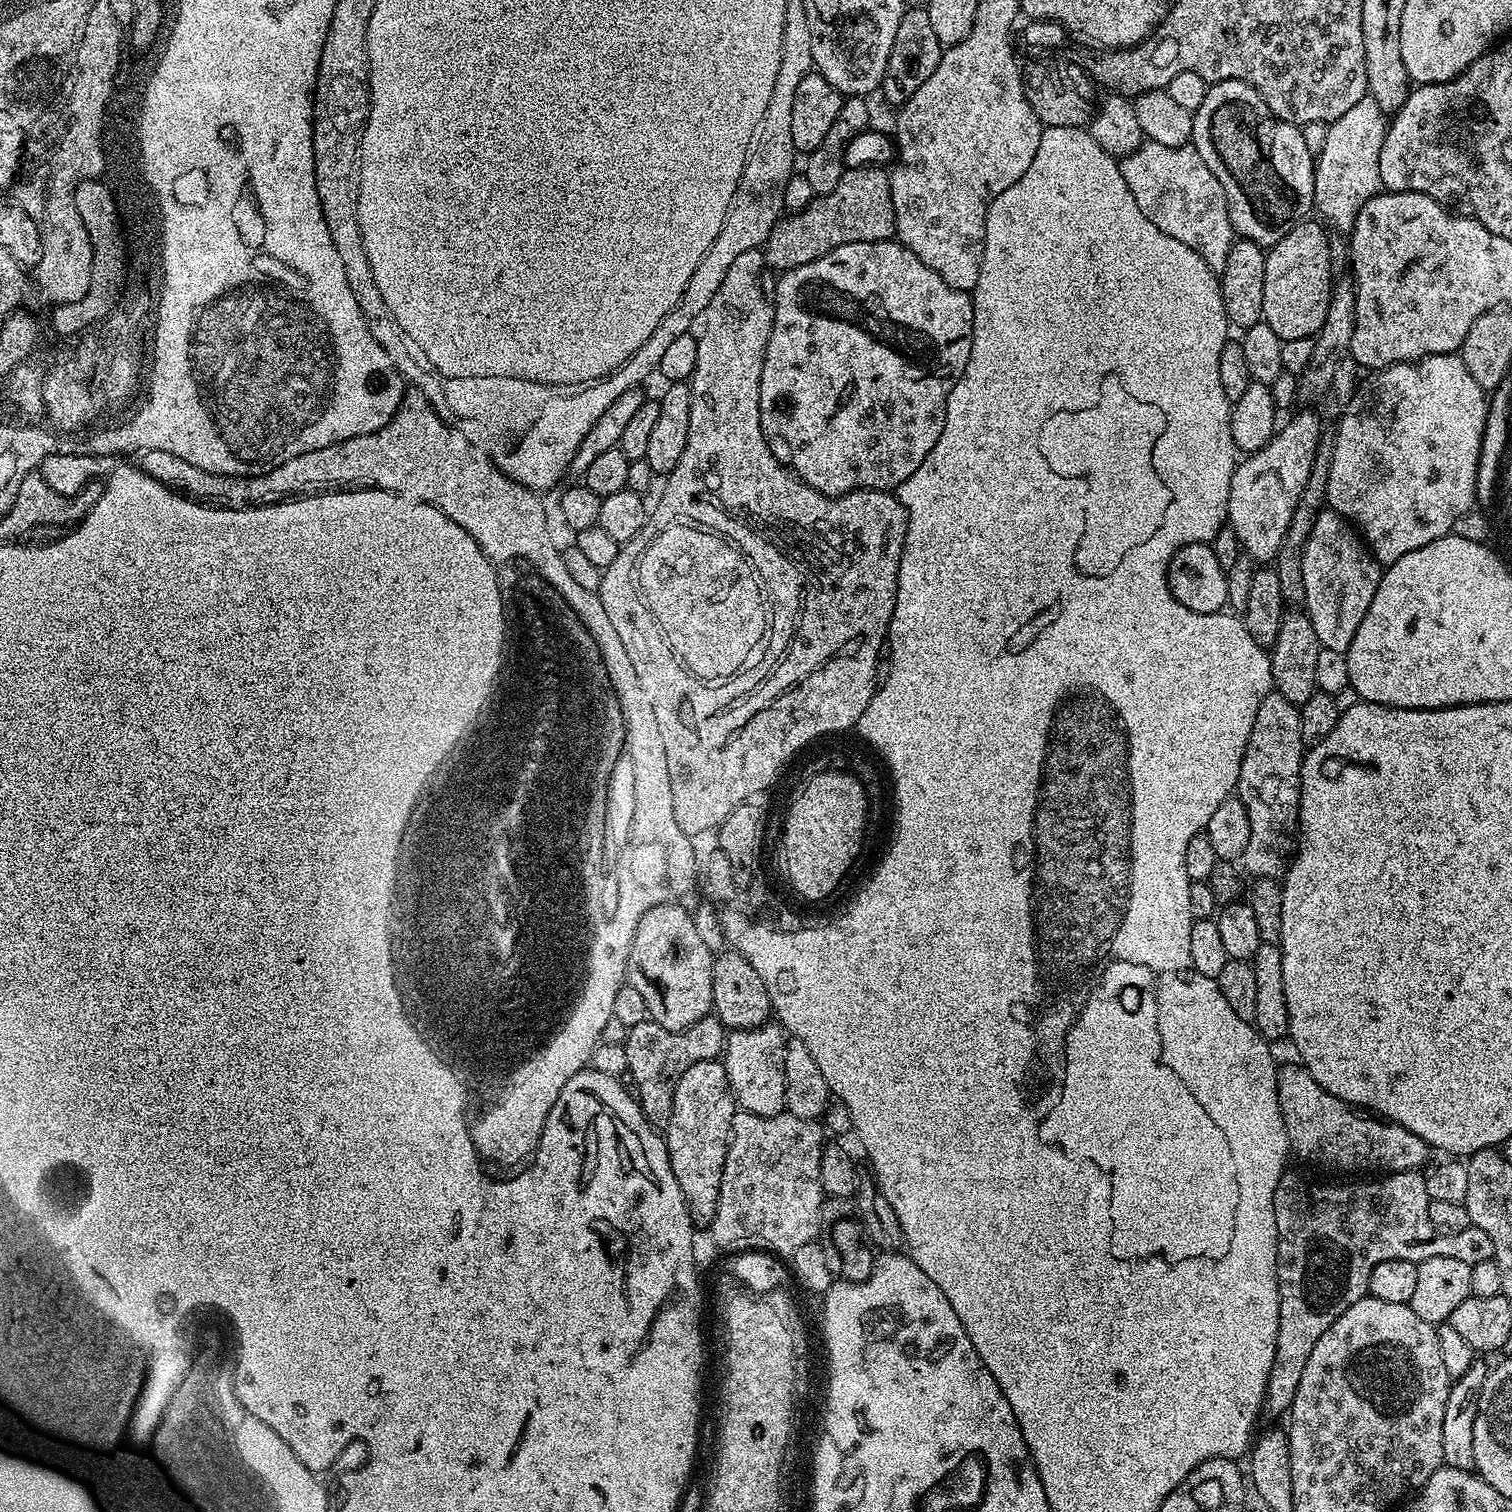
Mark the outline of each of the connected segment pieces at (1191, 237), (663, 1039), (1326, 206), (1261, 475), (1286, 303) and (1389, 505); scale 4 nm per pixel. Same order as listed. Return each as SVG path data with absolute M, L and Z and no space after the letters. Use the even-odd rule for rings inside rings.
M1151 142L1140 145L1138 150L1134 150L1128 156L1119 161L1122 170L1122 178L1126 178L1126 186L1130 186L1130 194L1134 194L1134 202L1138 202L1138 210L1162 230L1162 234L1170 234L1170 238L1178 238L1178 242L1190 246L1210 270L1217 274L1223 272L1226 266L1226 258L1230 258L1230 250L1234 243L1234 233L1230 214L1228 213L1228 203L1226 202L1226 190L1222 190L1222 182L1210 174L1210 166L1202 162L1200 155L1195 148L1185 146L1175 148L1174 146L1158 146Z
M714 1014L703 1016L698 1023L681 1032L666 1030L649 1018L628 1030L623 1045L626 1050L627 1075L637 1084L634 1095L649 1124L657 1130L667 1129L674 1106L674 1090L678 1078L694 1066L694 1062L717 1059L724 1051L726 1029Z
M1367 96L1359 100L1358 104L1353 107L1353 109L1348 110L1346 114L1342 114L1342 117L1336 119L1332 125L1329 125L1328 132L1326 136L1326 144L1323 146L1318 154L1318 159L1316 163L1316 176L1315 176L1315 202L1314 208L1318 213L1320 212L1324 217L1322 217L1327 223L1332 222L1335 229L1338 230L1350 230L1357 220L1358 214L1362 210L1362 206L1370 200L1370 198L1380 194L1383 184L1381 182L1381 174L1379 173L1379 155L1381 154L1382 142L1384 141L1385 134L1387 132L1388 118L1387 115L1381 110L1374 100Z
M1300 412L1282 427L1262 450L1245 455L1239 461L1230 482L1227 523L1238 534L1241 549L1256 562L1275 561L1286 538L1290 518L1302 498L1302 490L1310 478L1322 427L1312 412Z
M1309 218L1294 226L1286 238L1267 249L1264 261L1266 262L1266 282L1262 282L1262 310L1263 323L1278 334L1280 341L1290 338L1315 337L1326 319L1327 307L1334 300L1332 282L1334 279L1334 265L1328 249L1329 233L1324 232L1323 223L1315 224L1315 219Z
M1458 354L1451 356L1428 356L1425 360L1418 360L1411 364L1392 364L1389 368L1379 369L1368 381L1357 387L1355 396L1347 404L1343 405L1340 416L1340 428L1336 432L1336 445L1334 446L1334 458L1330 462L1330 478L1328 479L1327 507L1331 511L1344 517L1368 546L1376 563L1387 566L1398 562L1402 554L1410 554L1410 550L1418 550L1426 546L1426 542L1434 542L1438 538L1451 533L1454 522L1462 518L1462 514L1473 511L1477 503L1476 498L1476 471L1480 461L1480 447L1482 446L1482 434L1486 426L1486 414L1488 413L1489 397L1486 389L1478 386L1470 375L1470 370L1462 362Z

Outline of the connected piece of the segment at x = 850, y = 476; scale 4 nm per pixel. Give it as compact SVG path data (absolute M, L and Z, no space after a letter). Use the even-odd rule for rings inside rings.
M875 240L874 242L850 242L846 246L838 246L830 250L822 258L814 262L806 262L806 266L790 268L779 277L774 288L772 306L772 333L766 346L762 378L760 379L760 407L768 410L779 400L792 403L792 413L788 416L788 429L784 436L788 439L788 452L792 455L790 468L803 483L809 484L827 496L844 496L855 488L877 488L879 492L894 490L934 450L934 442L938 442L938 434L942 434L942 426L946 422L946 402L950 390L962 378L966 366L970 362L970 346L974 330L974 306L972 297L962 290L954 290L922 258L918 258L909 248L891 240Z

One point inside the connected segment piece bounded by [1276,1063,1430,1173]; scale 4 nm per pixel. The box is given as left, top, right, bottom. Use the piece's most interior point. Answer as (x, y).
(1323, 1128)

